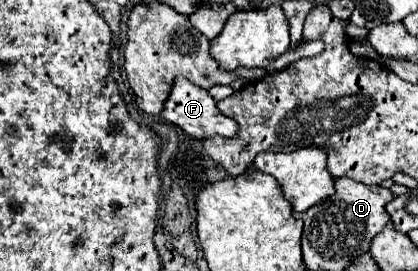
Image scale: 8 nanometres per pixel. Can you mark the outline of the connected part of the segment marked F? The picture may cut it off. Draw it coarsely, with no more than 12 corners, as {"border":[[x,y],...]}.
{"border":[[177,77],[161,109],[167,123],[197,139],[231,137],[205,89]]}

